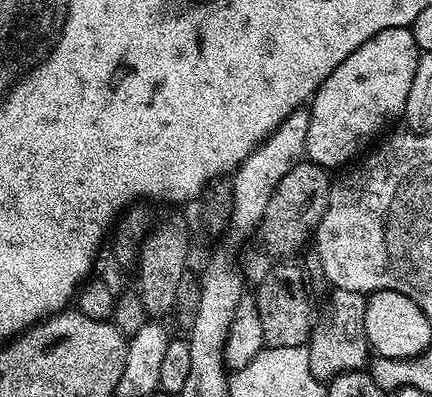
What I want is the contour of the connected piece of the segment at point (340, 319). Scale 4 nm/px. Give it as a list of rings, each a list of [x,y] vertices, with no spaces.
[[[338,285],[330,295],[330,308],[326,316],[315,322],[311,333],[308,350],[310,368],[317,379],[329,381],[345,371],[356,371],[365,368],[368,363],[368,344],[364,333],[364,309],[366,295],[353,291],[347,285]]]

